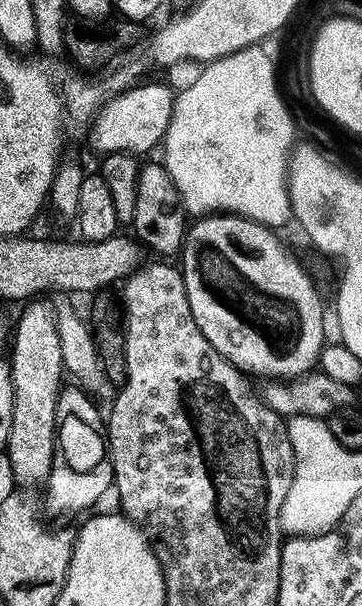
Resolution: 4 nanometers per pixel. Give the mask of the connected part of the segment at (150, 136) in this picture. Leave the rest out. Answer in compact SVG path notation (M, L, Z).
M142 83L131 85L111 97L91 121L90 144L98 154L126 152L144 156L144 153L164 140L173 114L175 93L164 84Z

